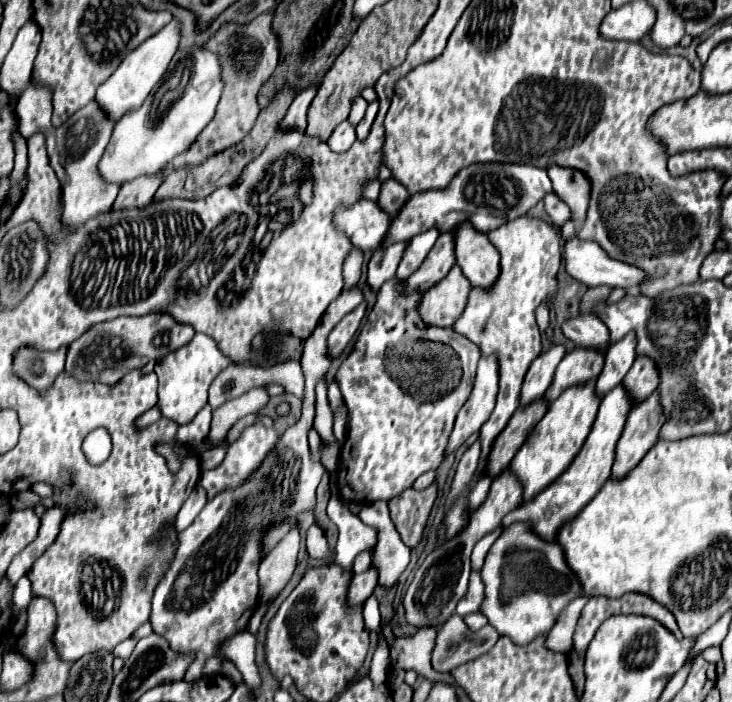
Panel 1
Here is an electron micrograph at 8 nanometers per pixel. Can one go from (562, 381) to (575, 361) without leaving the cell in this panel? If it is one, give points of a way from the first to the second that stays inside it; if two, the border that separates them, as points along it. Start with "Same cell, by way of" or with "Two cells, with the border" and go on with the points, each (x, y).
Same cell, by way of (563, 374)

